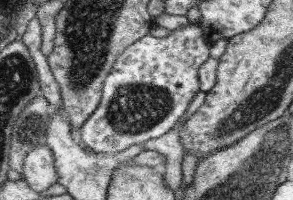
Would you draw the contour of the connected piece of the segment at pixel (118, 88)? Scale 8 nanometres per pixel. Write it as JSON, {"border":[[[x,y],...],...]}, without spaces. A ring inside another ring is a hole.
{"border":[[[191,23],[184,28],[172,30],[167,36],[146,35],[127,46],[116,59],[104,82],[99,105],[81,126],[81,144],[94,152],[116,154],[132,144],[141,144],[168,132],[200,92],[199,69],[210,56],[209,48],[210,44],[205,41],[202,28]]]}

